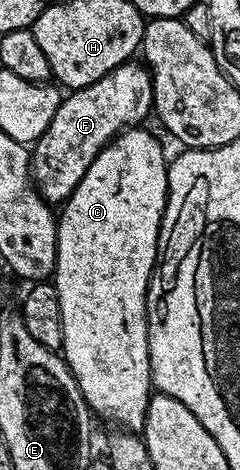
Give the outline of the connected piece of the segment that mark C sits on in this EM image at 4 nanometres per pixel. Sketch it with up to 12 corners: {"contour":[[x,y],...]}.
{"contour":[[145,127],[61,205],[60,349],[95,417],[146,427],[168,156]]}

